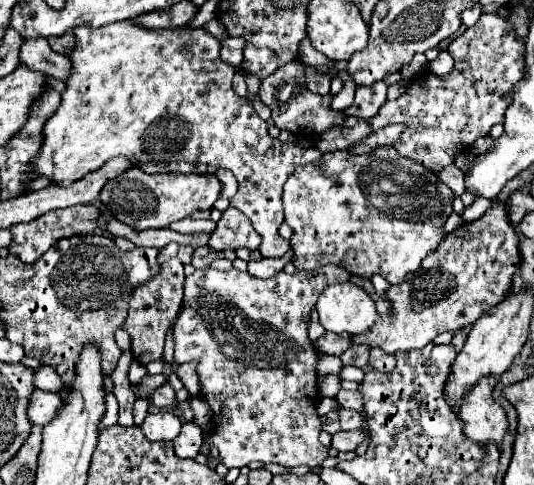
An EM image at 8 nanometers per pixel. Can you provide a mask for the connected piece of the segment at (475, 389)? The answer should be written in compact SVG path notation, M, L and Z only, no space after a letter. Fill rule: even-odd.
M496 375L482 377L462 399L458 417L464 423L464 433L472 441L500 443L508 431L508 419L504 409L494 401L492 389L498 383Z

